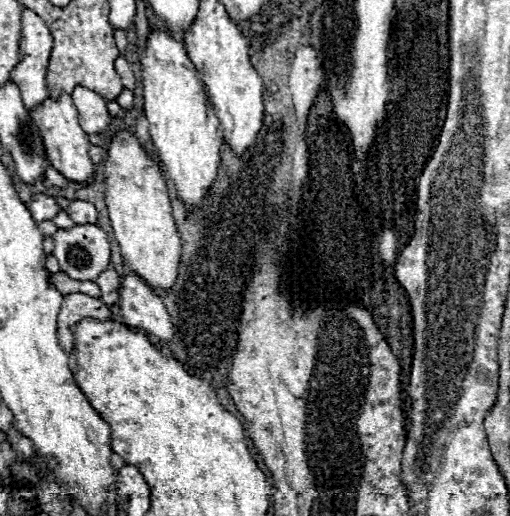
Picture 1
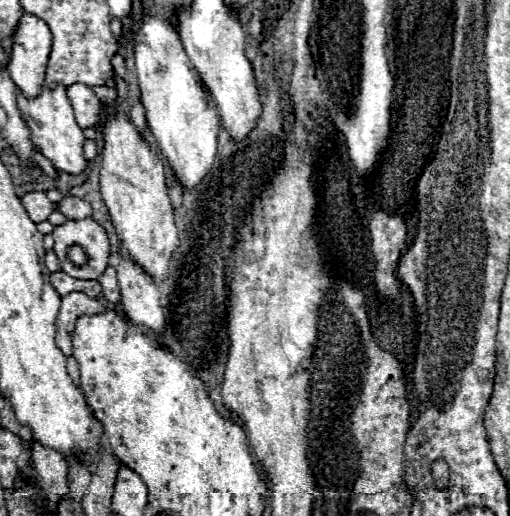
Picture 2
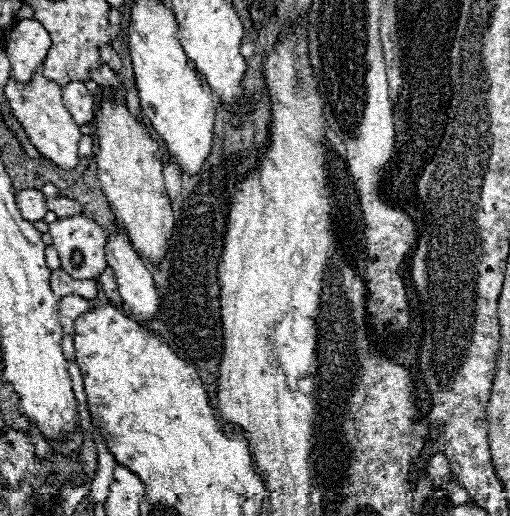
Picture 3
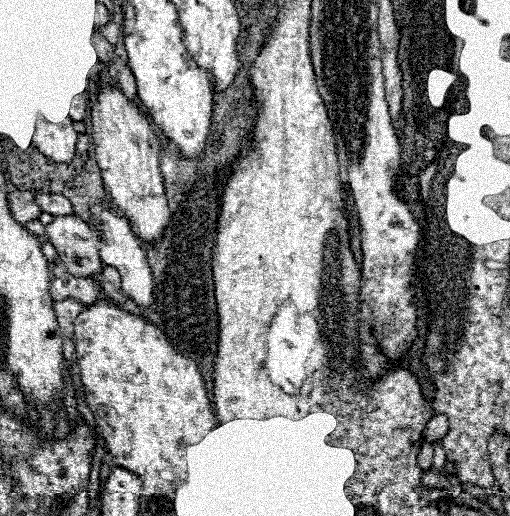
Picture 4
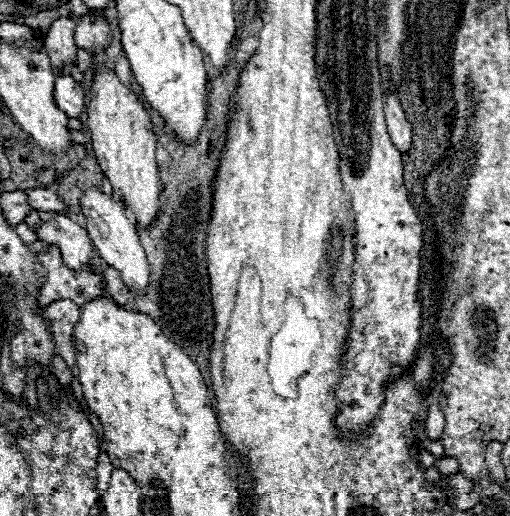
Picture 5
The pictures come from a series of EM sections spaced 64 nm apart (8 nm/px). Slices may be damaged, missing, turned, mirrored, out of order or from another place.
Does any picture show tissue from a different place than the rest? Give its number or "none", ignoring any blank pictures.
none

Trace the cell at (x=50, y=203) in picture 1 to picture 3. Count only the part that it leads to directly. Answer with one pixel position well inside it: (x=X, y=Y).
(x=32, y=204)

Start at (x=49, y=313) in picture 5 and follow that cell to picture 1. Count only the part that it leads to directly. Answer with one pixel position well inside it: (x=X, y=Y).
(x=77, y=307)

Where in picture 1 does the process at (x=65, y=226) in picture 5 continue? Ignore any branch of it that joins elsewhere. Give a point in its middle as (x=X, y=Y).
(x=83, y=252)

